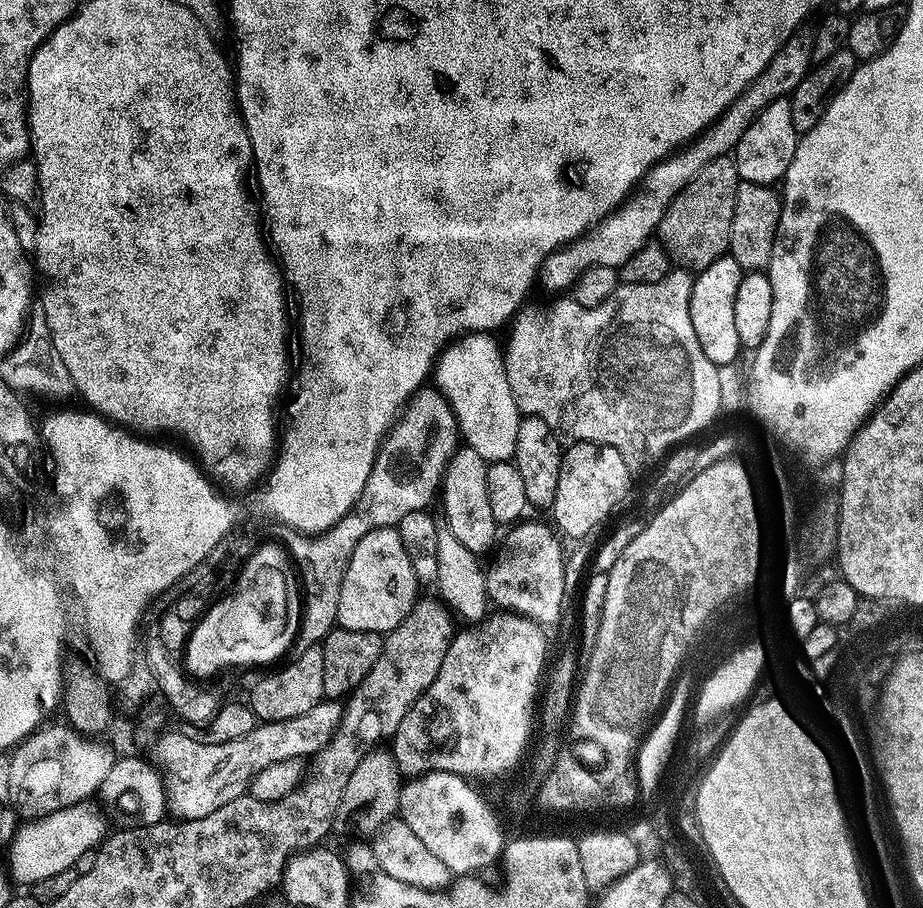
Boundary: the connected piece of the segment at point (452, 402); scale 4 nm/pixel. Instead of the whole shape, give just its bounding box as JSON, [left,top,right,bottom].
[434,332,522,464]

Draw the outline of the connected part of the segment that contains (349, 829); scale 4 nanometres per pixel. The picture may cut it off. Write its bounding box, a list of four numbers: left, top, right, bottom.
[332,750,402,837]

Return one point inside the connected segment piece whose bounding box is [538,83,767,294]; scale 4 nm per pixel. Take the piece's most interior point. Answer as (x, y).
(615, 240)

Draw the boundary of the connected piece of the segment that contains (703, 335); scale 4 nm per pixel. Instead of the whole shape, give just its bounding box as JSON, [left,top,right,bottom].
[690,254,745,366]

